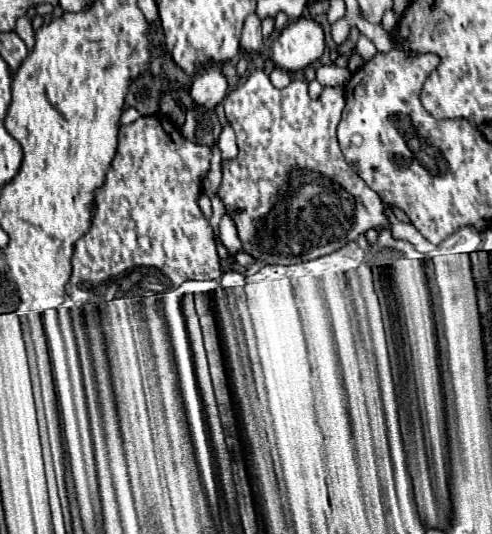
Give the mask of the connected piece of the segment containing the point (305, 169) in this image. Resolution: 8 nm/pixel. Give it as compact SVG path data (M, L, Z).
M261 68L253 70L247 76L247 80L225 98L225 114L227 114L227 120L233 126L235 134L237 134L239 156L233 158L233 160L223 162L223 182L219 186L219 198L223 200L227 214L233 218L233 222L237 226L243 250L249 252L255 260L259 260L263 264L299 264L299 262L305 262L305 260L315 260L315 258L321 258L321 256L325 256L329 252L341 250L347 242L357 240L357 236L367 232L369 228L385 228L385 226L389 226L389 218L385 214L383 200L379 198L377 192L369 190L369 186L361 180L361 176L357 176L357 172L353 172L353 168L349 168L349 164L345 162L345 158L341 154L341 148L337 144L337 134L335 132L337 132L337 124L341 120L343 106L345 106L345 100L343 100L343 90L339 86L337 88L325 88L321 98L311 100L309 94L307 94L307 82L305 80L293 80L289 86L277 90L271 84L271 80L265 74L265 70L261 70Z

